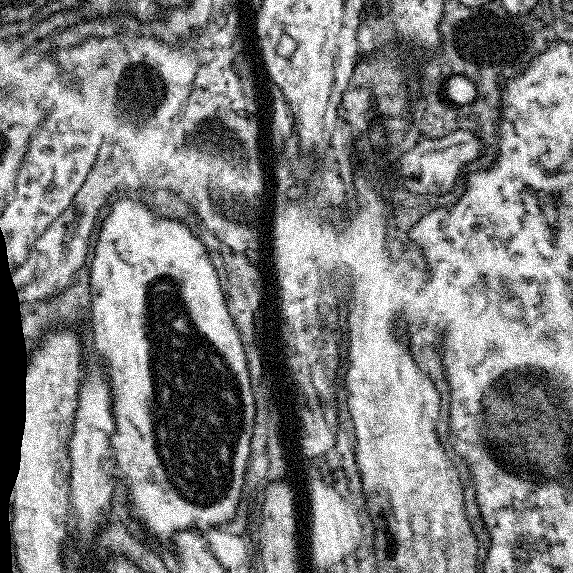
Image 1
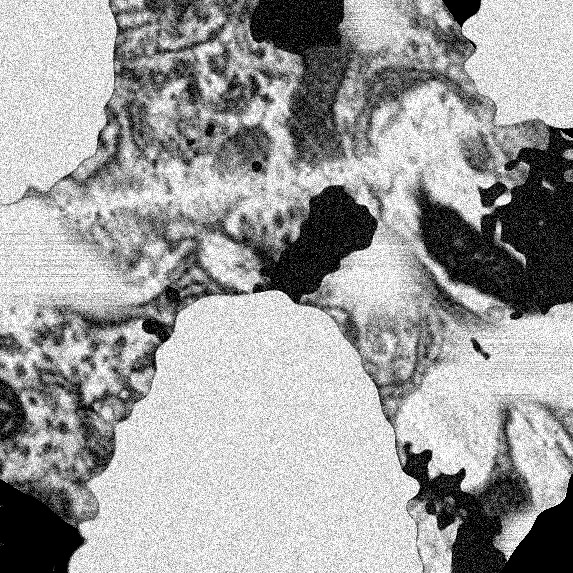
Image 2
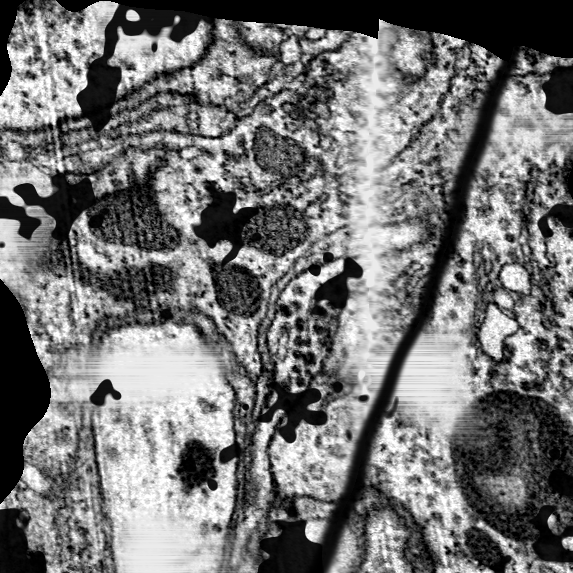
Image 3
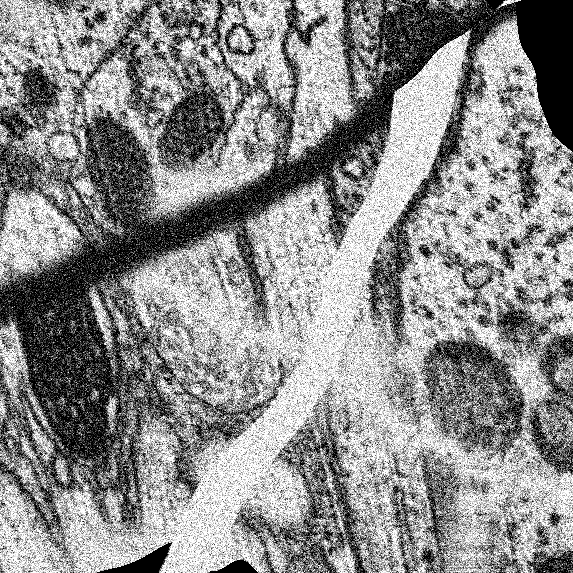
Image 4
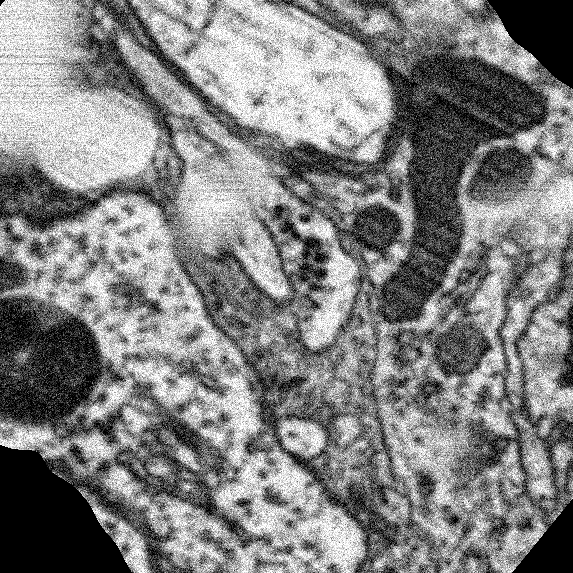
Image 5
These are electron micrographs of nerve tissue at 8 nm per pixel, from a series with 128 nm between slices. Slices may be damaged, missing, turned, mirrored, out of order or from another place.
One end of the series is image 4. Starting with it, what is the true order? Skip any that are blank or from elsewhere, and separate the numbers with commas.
4, 1, 2, 3, 5

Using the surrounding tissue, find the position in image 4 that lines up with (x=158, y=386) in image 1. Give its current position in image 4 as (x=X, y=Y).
(x=36, y=322)

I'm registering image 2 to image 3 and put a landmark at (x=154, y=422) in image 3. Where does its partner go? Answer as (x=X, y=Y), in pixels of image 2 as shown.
(x=455, y=193)

